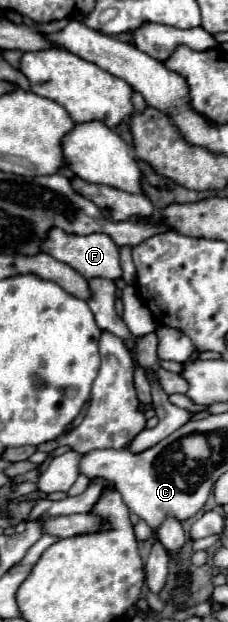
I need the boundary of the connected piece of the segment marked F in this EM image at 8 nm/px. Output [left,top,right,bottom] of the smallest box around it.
[42,228,122,280]

